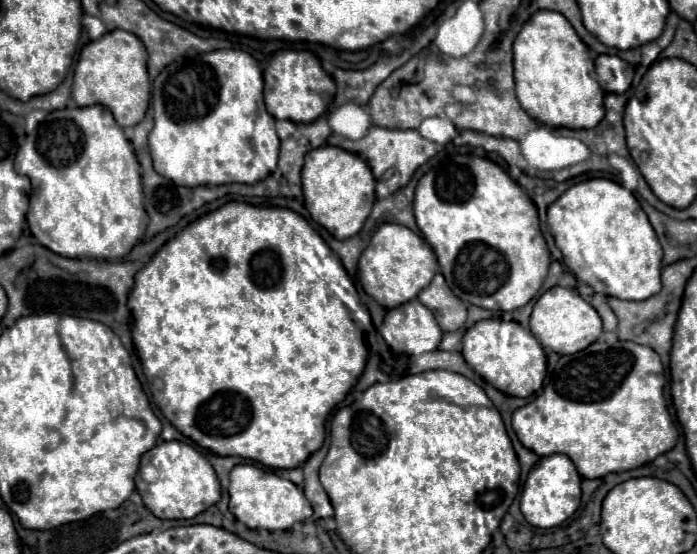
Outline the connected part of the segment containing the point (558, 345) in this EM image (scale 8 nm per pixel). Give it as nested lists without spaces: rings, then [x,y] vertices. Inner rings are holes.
[[[555,286],[547,290],[533,306],[531,312],[531,332],[541,342],[541,346],[551,348],[557,354],[577,354],[585,350],[593,340],[601,336],[601,318],[595,308],[587,304],[575,290]]]

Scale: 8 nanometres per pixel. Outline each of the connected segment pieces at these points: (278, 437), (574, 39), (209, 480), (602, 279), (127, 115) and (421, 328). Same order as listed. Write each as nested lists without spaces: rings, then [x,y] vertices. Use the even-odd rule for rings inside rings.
[[[227,202],[215,212],[195,220],[169,240],[149,264],[135,274],[135,286],[129,294],[129,310],[133,312],[133,344],[137,348],[143,372],[149,380],[159,380],[163,390],[153,392],[163,416],[195,444],[219,454],[219,456],[241,456],[261,462],[271,469],[291,469],[301,466],[315,450],[321,448],[325,437],[325,424],[330,413],[345,400],[351,386],[364,371],[369,348],[363,332],[375,336],[375,326],[367,308],[361,304],[354,282],[347,276],[339,256],[331,250],[309,222],[289,208],[259,208],[245,202]],[[307,248],[305,256],[301,250]]]
[[[539,10],[521,28],[513,42],[515,94],[521,108],[547,126],[595,128],[603,116],[605,92],[591,76],[591,58],[583,40],[561,12]]]
[[[159,442],[147,454],[143,454],[139,470],[135,476],[135,486],[145,502],[145,506],[157,518],[193,518],[217,504],[221,498],[219,478],[209,464],[209,460],[199,454],[193,446],[183,442]]]
[[[593,178],[571,186],[547,208],[547,228],[553,234],[555,246],[561,250],[569,270],[579,280],[599,286],[595,288],[599,294],[621,300],[647,300],[661,290],[661,244],[635,194],[621,184],[607,178]]]
[[[113,30],[83,46],[75,66],[73,100],[77,106],[101,104],[109,108],[119,126],[135,126],[149,108],[151,82],[147,74],[147,50],[143,42],[125,30]]]
[[[409,300],[389,310],[383,320],[383,334],[393,352],[415,356],[437,350],[443,336],[433,312],[419,300]]]

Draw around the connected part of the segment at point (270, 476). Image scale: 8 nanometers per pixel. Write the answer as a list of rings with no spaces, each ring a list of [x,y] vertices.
[[[239,464],[231,470],[229,496],[229,510],[235,514],[239,522],[243,522],[249,528],[263,528],[269,532],[289,530],[295,522],[307,520],[313,514],[309,500],[293,482],[279,478],[273,472],[265,472],[253,464]]]

